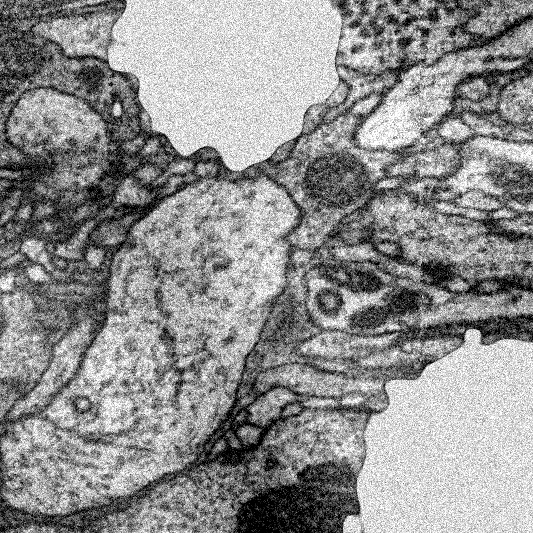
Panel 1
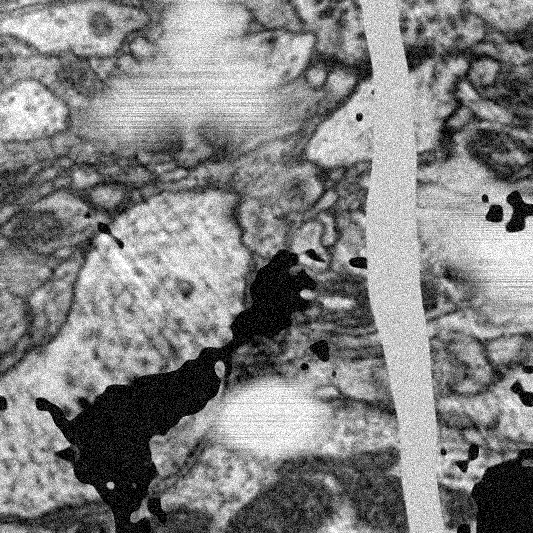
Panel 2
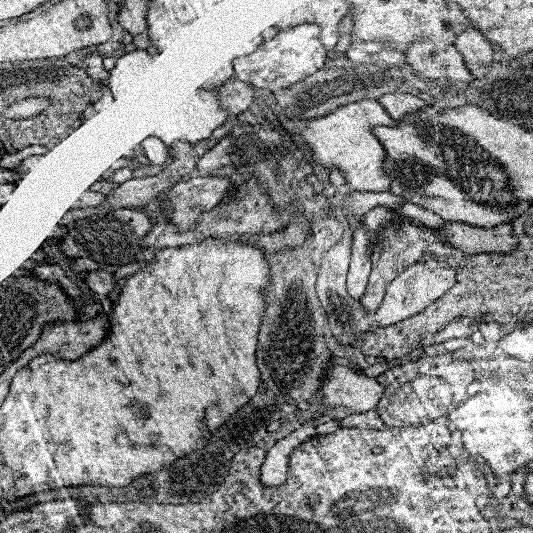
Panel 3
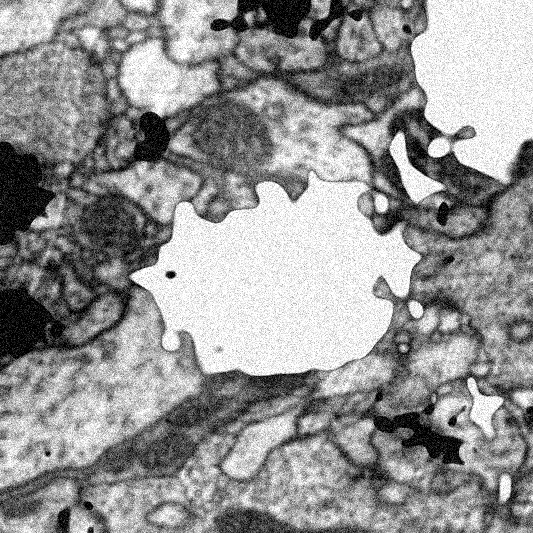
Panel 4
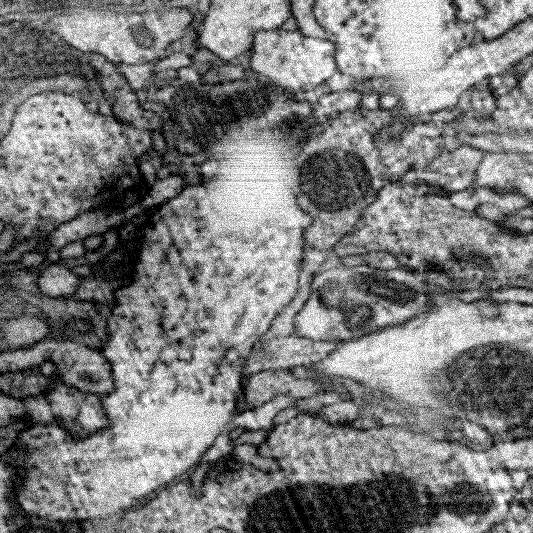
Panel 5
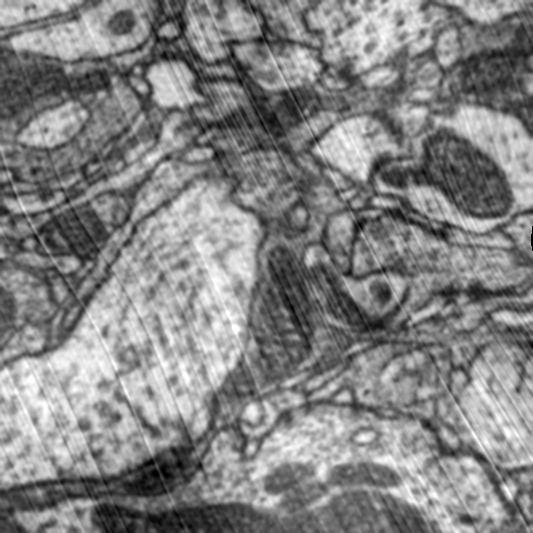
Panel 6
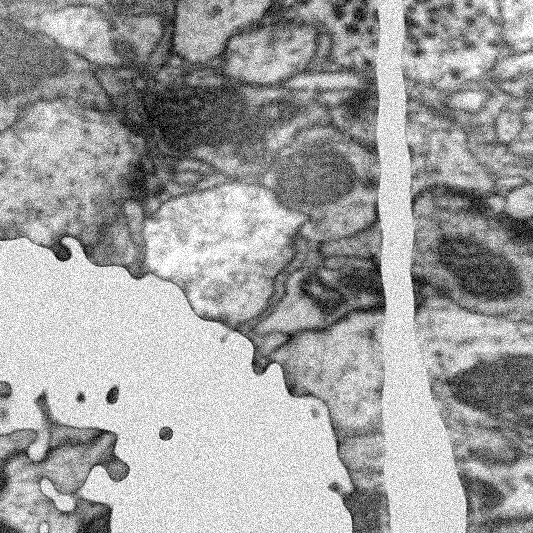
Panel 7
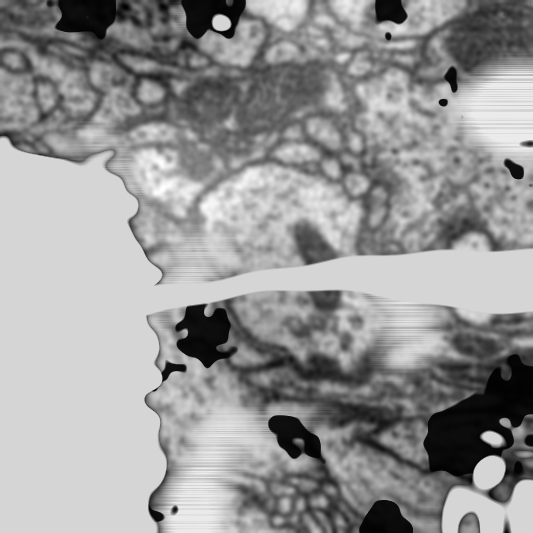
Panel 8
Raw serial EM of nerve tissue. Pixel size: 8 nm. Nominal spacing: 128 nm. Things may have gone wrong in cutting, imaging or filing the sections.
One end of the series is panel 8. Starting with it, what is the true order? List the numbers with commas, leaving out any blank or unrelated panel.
8, 7, 5, 1, 2, 6, 3, 4

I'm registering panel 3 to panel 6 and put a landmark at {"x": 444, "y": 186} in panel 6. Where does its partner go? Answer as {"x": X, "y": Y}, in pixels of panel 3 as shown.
{"x": 468, "y": 188}

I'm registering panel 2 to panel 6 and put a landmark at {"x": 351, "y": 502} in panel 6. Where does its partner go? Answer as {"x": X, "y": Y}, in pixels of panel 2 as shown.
{"x": 344, "y": 488}

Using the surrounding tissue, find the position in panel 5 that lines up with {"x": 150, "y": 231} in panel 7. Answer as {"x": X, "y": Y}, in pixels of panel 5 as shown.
{"x": 165, "y": 228}

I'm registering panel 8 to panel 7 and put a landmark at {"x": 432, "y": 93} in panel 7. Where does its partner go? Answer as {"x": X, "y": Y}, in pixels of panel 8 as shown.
{"x": 118, "y": 62}

